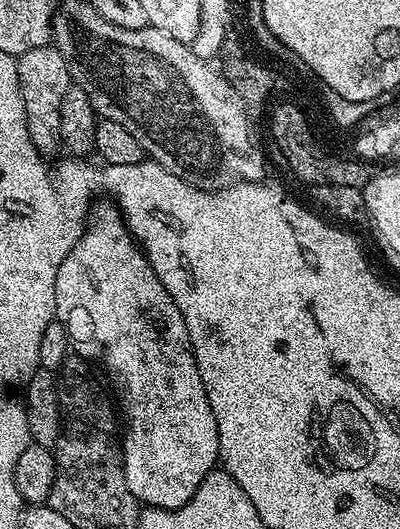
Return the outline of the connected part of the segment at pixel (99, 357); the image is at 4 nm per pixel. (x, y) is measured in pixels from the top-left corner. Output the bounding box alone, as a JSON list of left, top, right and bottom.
[53,202,219,511]

